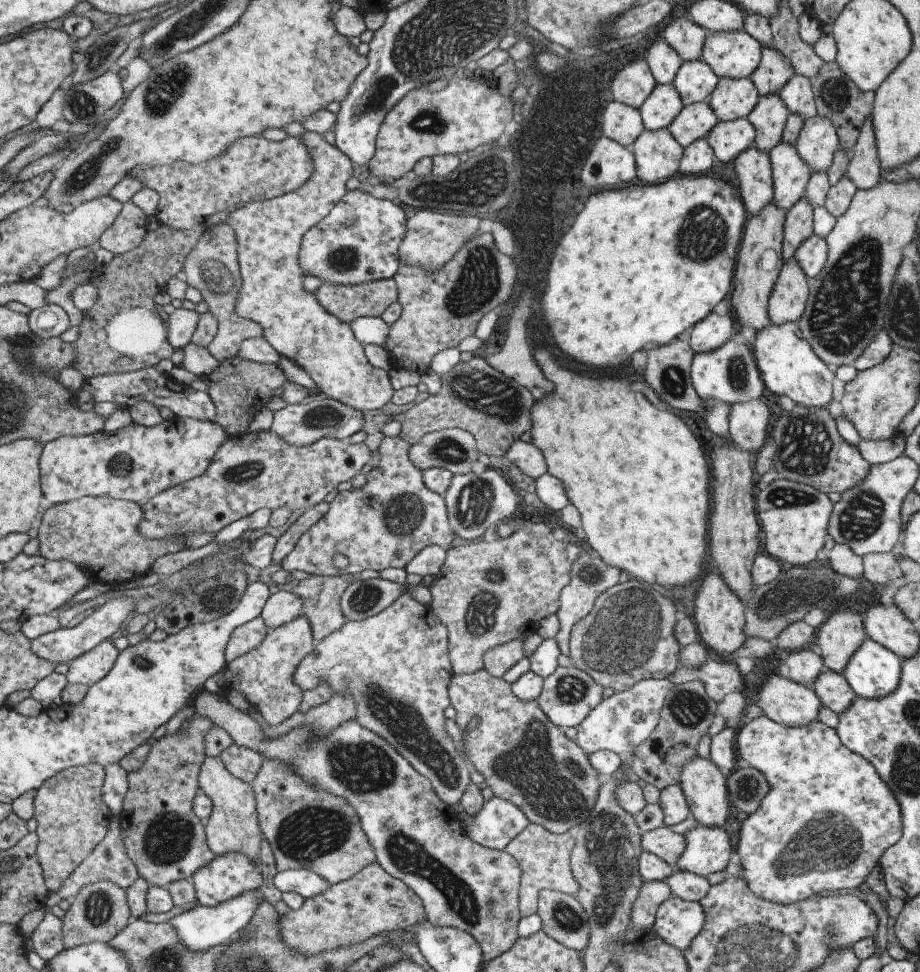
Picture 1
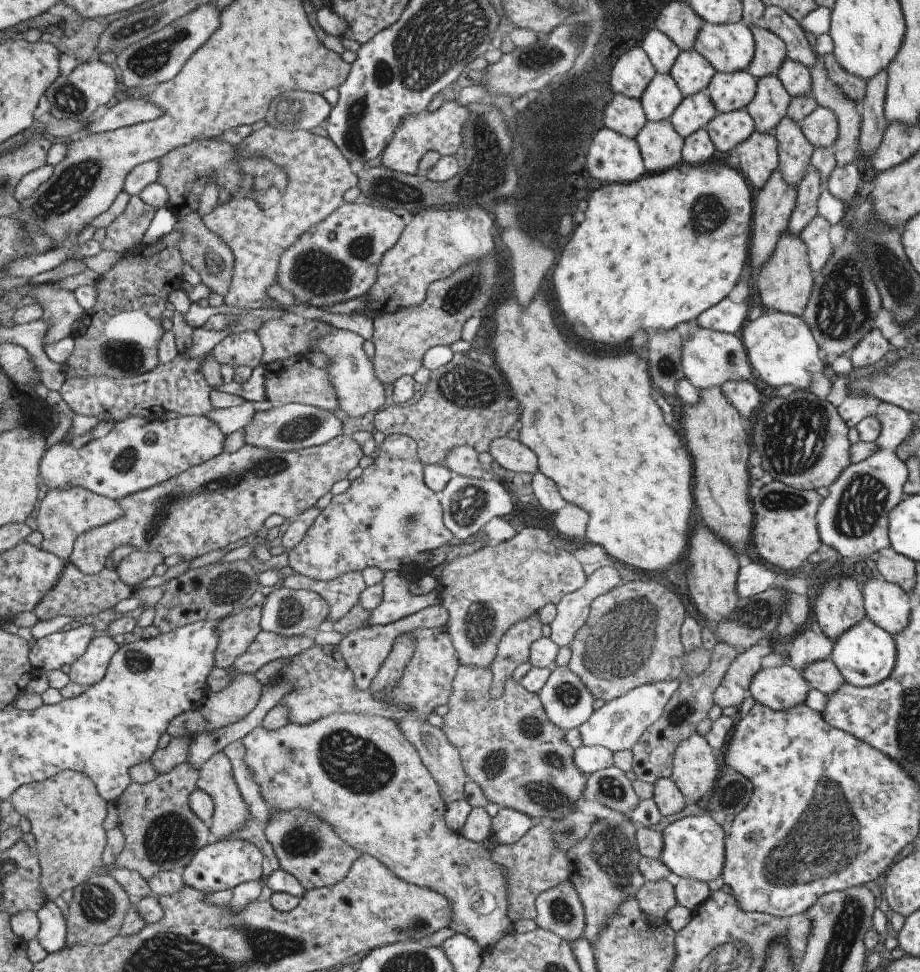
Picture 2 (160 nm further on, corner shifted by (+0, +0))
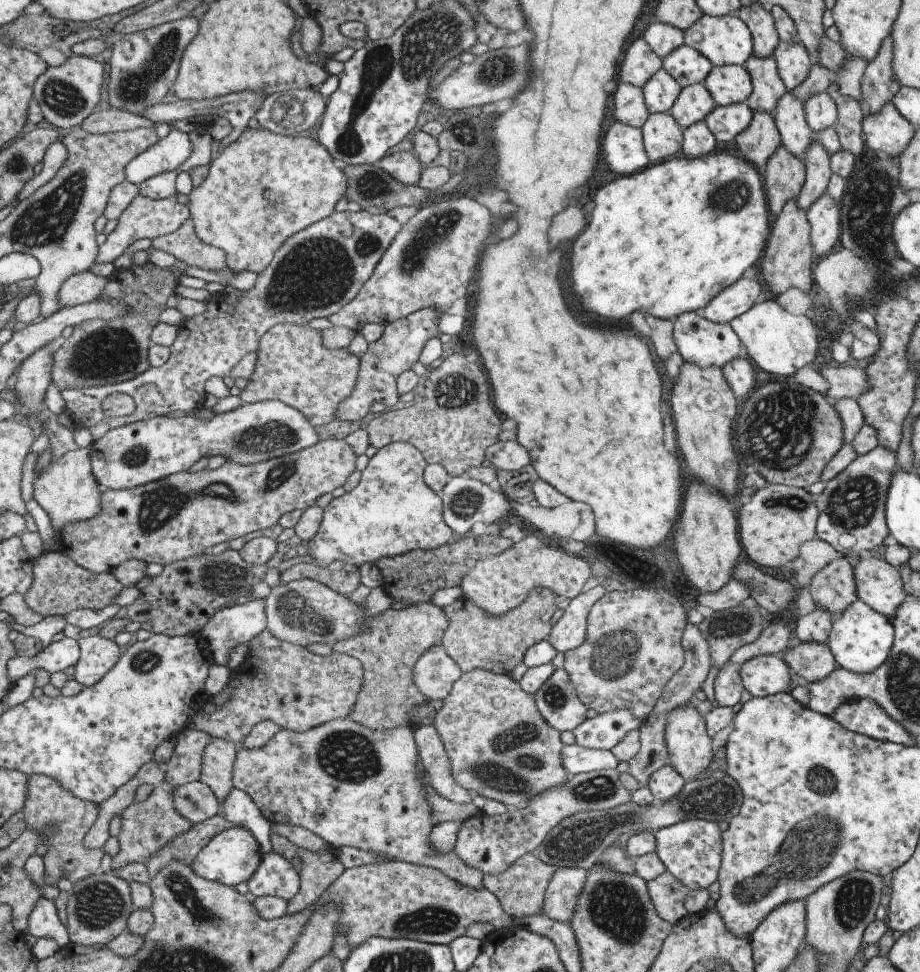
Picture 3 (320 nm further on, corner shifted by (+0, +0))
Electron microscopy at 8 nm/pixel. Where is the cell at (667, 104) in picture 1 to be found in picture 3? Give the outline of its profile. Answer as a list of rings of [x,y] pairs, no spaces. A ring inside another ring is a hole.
[[[661,68],[641,89],[649,113],[667,113],[681,88],[665,69]]]

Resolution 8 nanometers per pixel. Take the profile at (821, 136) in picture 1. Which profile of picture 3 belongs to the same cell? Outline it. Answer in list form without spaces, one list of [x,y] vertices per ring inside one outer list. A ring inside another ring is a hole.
[[[827,91],[811,95],[804,102],[803,108],[807,126],[813,134],[836,122],[836,104]]]

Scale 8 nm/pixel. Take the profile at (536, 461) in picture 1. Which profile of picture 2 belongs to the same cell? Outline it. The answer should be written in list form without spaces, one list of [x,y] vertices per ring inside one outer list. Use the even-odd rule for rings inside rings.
[[[507,436],[494,438],[488,444],[488,453],[505,470],[531,472],[532,474],[537,472],[535,454],[521,442]]]

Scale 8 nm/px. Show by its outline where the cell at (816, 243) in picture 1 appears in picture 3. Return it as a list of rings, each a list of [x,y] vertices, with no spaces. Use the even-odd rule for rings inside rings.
[[[830,194],[818,196],[806,210],[810,226],[812,255],[828,254],[838,247],[840,235],[840,206]]]

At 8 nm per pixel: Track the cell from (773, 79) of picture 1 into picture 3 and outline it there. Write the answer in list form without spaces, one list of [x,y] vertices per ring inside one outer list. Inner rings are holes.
[[[753,1],[747,6],[741,5],[736,15],[749,29],[752,38],[752,54],[759,58],[771,56],[779,40],[769,10]]]

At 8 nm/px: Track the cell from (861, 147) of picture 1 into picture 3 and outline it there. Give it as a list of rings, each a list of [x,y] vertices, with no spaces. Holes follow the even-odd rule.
[[[887,35],[875,56],[867,63],[860,80],[860,107],[864,112],[876,113],[878,108],[900,87],[892,69],[893,41]]]

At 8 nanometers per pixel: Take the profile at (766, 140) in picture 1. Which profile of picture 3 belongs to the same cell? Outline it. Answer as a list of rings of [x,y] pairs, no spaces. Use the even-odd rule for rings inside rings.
[[[753,54],[743,67],[750,76],[752,91],[745,103],[753,111],[767,111],[771,114],[777,99],[787,91],[779,78],[776,62],[772,56],[759,58]]]

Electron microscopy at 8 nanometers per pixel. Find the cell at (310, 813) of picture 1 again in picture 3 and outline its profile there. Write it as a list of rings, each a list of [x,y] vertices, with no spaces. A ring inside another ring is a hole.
[[[298,848],[299,858],[303,863],[303,866],[300,870],[302,875],[301,888],[297,893],[297,896],[291,901],[288,902],[287,914],[295,914],[300,911],[306,911],[309,909],[320,897],[320,895],[327,890],[327,887],[333,884],[333,881],[341,876],[343,865],[337,861],[337,853],[331,848],[326,851],[320,851],[318,853],[312,853],[307,849]]]

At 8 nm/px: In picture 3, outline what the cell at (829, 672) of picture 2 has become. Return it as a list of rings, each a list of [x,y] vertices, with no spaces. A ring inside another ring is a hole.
[[[800,641],[799,644],[796,644],[795,646],[793,645],[793,647],[790,646],[789,643],[789,646],[787,646],[789,648],[783,652],[781,659],[788,666],[790,672],[805,684],[825,678],[825,676],[827,676],[831,670],[837,666],[831,651],[823,643],[815,641]]]

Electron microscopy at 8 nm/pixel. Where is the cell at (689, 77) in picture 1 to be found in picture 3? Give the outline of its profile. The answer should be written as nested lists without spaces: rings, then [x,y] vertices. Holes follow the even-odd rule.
[[[683,44],[662,58],[662,68],[682,89],[703,82],[712,64],[699,51]]]

